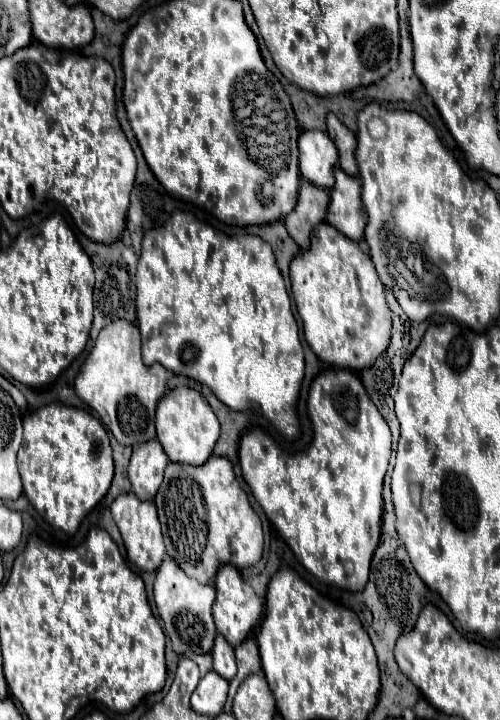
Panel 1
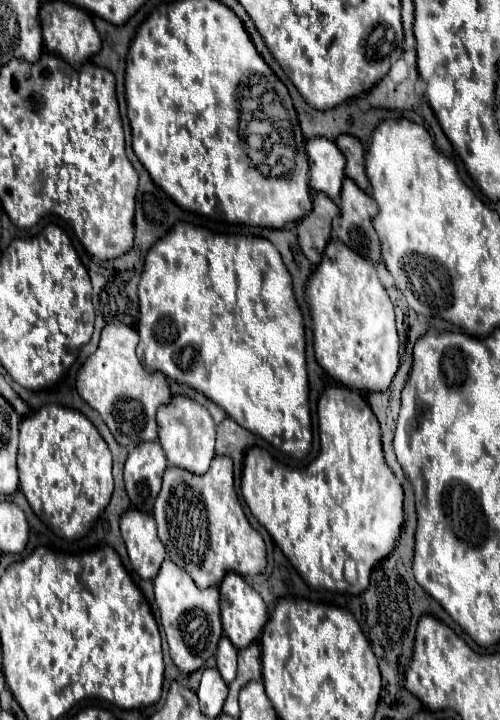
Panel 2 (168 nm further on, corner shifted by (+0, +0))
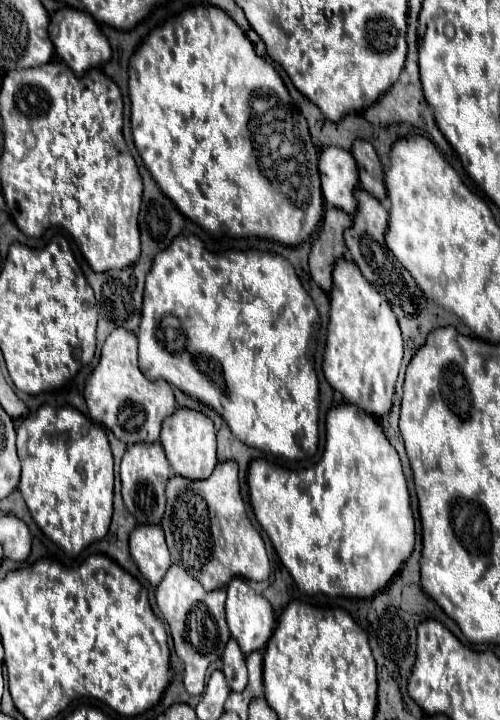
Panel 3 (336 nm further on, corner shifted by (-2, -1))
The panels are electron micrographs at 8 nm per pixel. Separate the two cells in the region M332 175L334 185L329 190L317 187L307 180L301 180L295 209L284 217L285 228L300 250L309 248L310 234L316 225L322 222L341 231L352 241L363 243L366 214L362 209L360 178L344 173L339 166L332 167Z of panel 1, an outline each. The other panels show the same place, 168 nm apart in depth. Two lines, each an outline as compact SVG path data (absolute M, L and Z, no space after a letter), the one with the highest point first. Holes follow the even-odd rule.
M339 166L332 167L334 185L329 188L329 205L324 222L352 239L363 243L366 214L362 209L361 183L358 176L344 173Z
M301 180L295 209L283 220L285 228L300 250L309 248L310 234L316 225L326 219L328 205L327 189L317 187L307 180Z

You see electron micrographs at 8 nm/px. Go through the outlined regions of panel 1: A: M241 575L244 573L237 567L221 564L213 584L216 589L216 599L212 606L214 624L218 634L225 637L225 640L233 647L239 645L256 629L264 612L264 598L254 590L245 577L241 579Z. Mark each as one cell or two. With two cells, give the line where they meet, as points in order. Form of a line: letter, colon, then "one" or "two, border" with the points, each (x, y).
A: one

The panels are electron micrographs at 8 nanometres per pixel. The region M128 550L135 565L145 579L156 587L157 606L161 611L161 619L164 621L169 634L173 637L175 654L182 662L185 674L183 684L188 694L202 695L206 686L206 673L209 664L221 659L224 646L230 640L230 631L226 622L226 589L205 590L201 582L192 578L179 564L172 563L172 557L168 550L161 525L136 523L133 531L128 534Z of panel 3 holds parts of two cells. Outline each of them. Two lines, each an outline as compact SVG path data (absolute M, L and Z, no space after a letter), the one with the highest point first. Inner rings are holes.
M136 523L128 534L128 550L140 574L157 587L172 566L161 525Z
M172 563L156 587L156 598L161 619L173 637L175 654L185 669L184 687L188 694L202 695L209 664L221 659L224 646L230 640L226 622L226 589L205 590L201 582L192 578L179 564Z

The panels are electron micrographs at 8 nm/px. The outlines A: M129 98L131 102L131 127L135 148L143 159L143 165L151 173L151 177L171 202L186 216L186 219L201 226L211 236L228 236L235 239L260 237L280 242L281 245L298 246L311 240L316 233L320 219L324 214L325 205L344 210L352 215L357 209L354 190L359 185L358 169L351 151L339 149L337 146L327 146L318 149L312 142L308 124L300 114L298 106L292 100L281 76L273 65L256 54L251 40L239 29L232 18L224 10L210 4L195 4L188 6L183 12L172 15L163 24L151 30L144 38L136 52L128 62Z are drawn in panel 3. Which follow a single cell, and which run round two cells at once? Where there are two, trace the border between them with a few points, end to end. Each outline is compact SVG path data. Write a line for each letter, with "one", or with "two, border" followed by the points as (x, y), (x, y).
A: two, border (321, 150), (317, 159), (317, 171), (322, 198), (325, 204)

